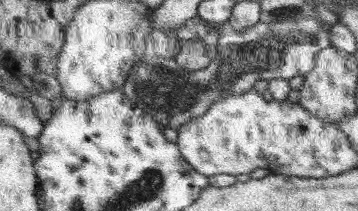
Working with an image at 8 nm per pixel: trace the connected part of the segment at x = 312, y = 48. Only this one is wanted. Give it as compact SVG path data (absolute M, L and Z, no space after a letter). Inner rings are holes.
M305 16L302 20L285 20L284 22L257 22L253 27L242 32L236 32L227 22L221 28L221 35L217 44L216 58L202 70L182 70L174 59L156 57L142 58L132 65L132 70L121 90L140 108L143 108L162 128L179 130L193 118L202 116L219 98L244 94L253 89L258 80L272 80L276 78L290 79L294 76L305 76L314 68L315 57L323 48L330 47L330 26L325 26L321 20L313 16Z

